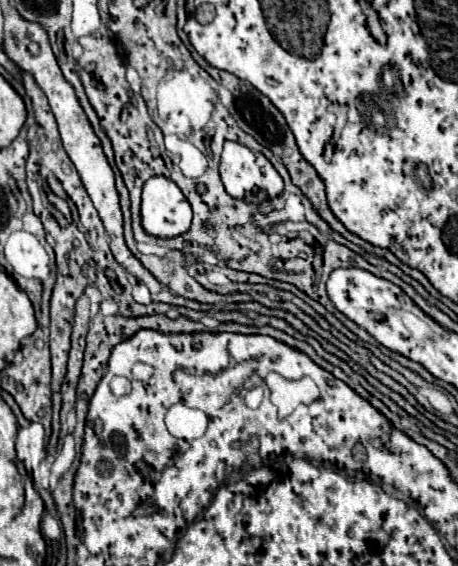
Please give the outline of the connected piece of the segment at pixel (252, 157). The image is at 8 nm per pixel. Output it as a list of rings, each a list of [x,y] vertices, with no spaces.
[[[240,142],[224,144],[222,160],[220,160],[220,178],[232,198],[240,198],[240,200],[248,200],[248,202],[272,200],[284,192],[284,180],[276,172],[276,168],[270,164],[270,160],[262,152],[254,152]]]

